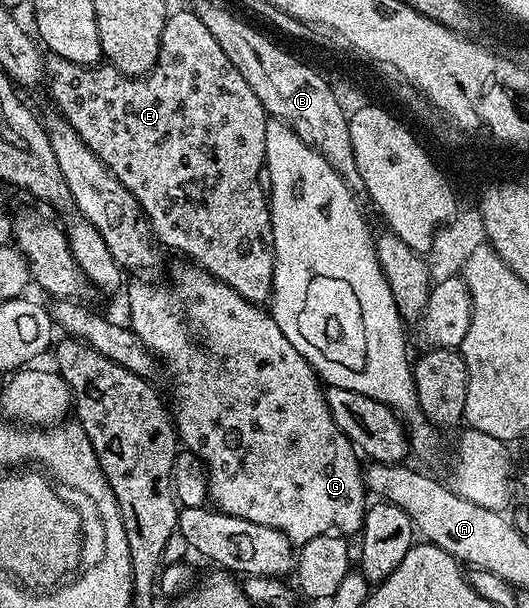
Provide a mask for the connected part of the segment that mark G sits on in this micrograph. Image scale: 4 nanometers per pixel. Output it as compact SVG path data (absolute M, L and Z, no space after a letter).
M188 261L182 262L182 267L177 267L169 275L169 287L156 287L153 281L133 281L129 287L129 319L128 326L133 328L133 332L139 337L139 341L158 360L165 362L165 367L169 370L169 375L177 384L173 387L173 403L171 399L171 418L174 427L177 429L177 438L183 444L184 450L201 460L206 472L209 485L208 498L211 503L218 507L221 515L231 517L243 517L243 521L255 521L255 525L267 525L279 533L283 533L289 538L289 542L300 545L311 541L320 535L336 533L342 537L356 536L360 532L367 502L367 488L363 474L363 463L359 458L359 452L347 436L335 425L335 421L329 412L329 406L325 400L326 388L322 380L313 377L309 383L309 391L301 387L297 391L297 378L300 375L314 374L311 364L309 364L283 337L279 325L274 321L272 314L264 306L247 301L231 285L219 281L215 276L208 275L202 267L198 267Z

